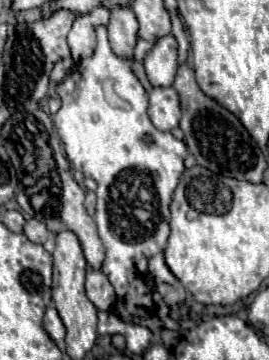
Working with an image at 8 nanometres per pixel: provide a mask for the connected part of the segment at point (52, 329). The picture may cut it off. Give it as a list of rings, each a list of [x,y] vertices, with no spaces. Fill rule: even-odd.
[[[49,307],[49,309],[47,309],[45,319],[43,319],[43,327],[45,327],[45,331],[49,333],[49,337],[51,337],[55,343],[59,343],[59,341],[65,339],[65,327],[63,327],[63,323],[61,323],[55,307]]]

